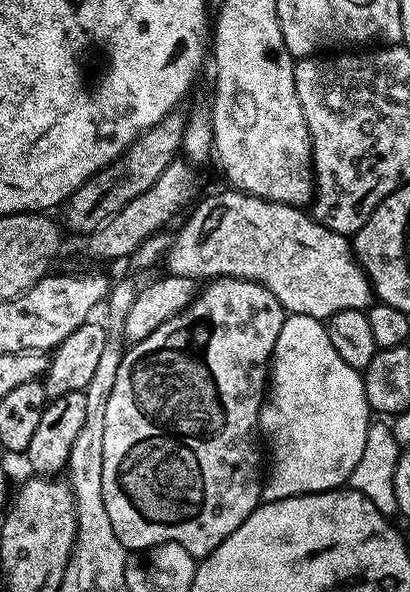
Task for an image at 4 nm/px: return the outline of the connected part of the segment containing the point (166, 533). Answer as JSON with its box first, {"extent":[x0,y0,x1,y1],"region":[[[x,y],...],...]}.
{"extent":[101,277,285,559],"region":[[[217,277],[208,280],[189,308],[173,319],[161,323],[145,339],[134,342],[124,352],[121,367],[117,371],[117,383],[109,394],[105,410],[105,463],[101,463],[101,495],[105,495],[105,511],[109,511],[109,523],[117,531],[117,539],[129,551],[146,551],[157,545],[177,543],[196,559],[207,557],[261,504],[265,484],[265,457],[259,454],[255,433],[259,429],[259,411],[263,408],[265,390],[269,385],[269,366],[275,353],[277,335],[281,335],[285,310],[277,295],[261,283],[240,277]]]}

